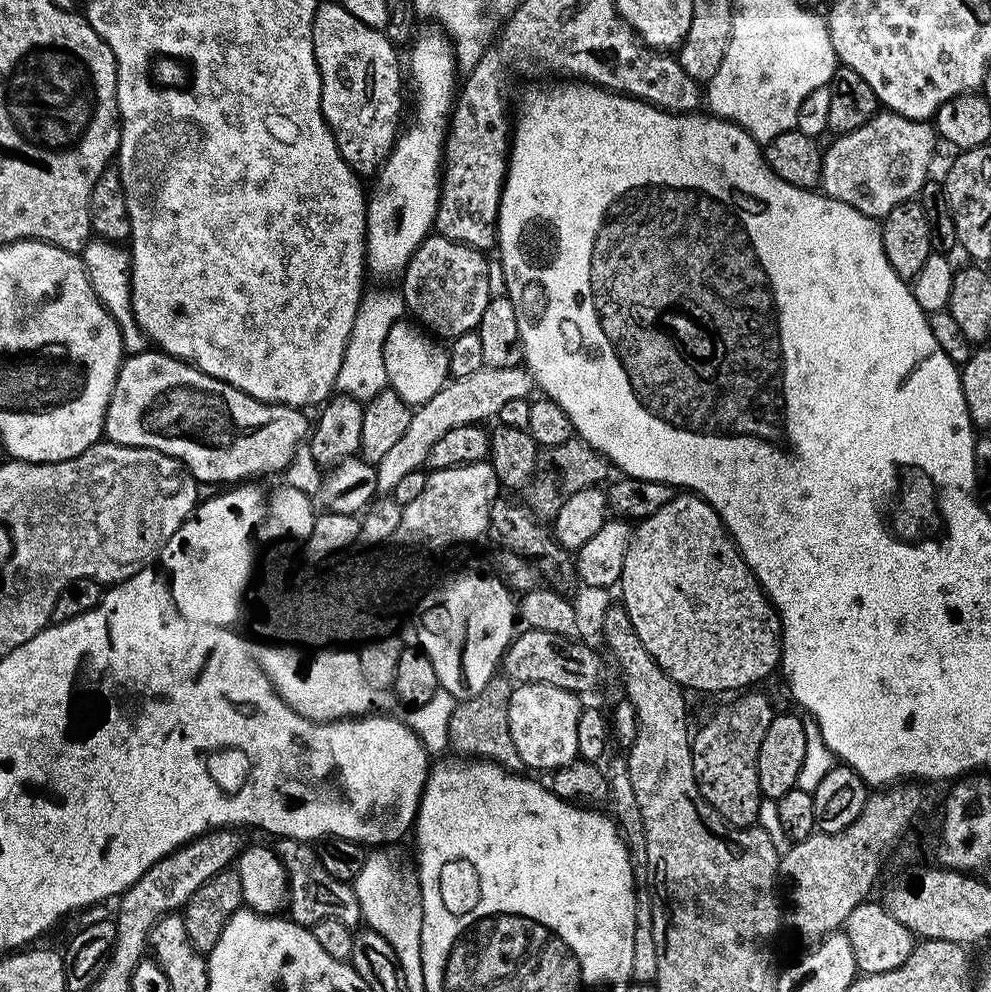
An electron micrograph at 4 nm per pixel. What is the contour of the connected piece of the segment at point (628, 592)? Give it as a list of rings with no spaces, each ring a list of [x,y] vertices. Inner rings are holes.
[[[676,494],[673,495],[670,502],[666,502],[666,506],[662,506],[662,510],[658,510],[658,514],[650,514],[646,519],[639,521],[635,525],[632,541],[629,544],[629,550],[626,553],[625,565],[622,566],[620,581],[618,583],[618,593],[622,599],[622,606],[628,612],[630,622],[634,626],[634,630],[638,634],[638,638],[642,642],[642,646],[646,646],[646,650],[654,658],[654,662],[658,662],[658,666],[662,666],[662,670],[666,670],[666,674],[670,674],[670,678],[674,678],[674,682],[685,690],[693,688],[696,692],[732,692],[737,690],[748,690],[759,680],[764,680],[772,671],[780,668],[780,650],[782,647],[782,633],[780,630],[780,618],[768,596],[764,593],[764,588],[756,580],[756,575],[750,570],[750,566],[744,560],[736,541],[732,539],[732,535],[724,527],[720,514],[715,512],[709,505],[707,500],[703,500],[695,494]]]

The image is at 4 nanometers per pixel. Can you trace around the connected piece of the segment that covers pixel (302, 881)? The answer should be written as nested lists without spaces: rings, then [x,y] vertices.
[[[287,838],[277,839],[275,843],[274,851],[280,857],[288,875],[286,912],[292,923],[301,924],[303,928],[310,930],[318,922],[322,922],[326,918],[334,918],[345,924],[346,927],[355,929],[356,923],[359,925],[362,917],[356,891],[352,888],[351,883],[334,878],[334,874],[328,873],[311,843]]]

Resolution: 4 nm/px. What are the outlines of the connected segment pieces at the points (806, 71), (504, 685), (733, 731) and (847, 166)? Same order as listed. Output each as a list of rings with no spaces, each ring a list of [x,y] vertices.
[[[806,8],[801,12],[756,12],[756,16],[740,16],[740,20],[732,20],[736,25],[736,40],[729,40],[732,48],[726,46],[718,72],[706,84],[706,104],[716,111],[713,113],[719,119],[743,128],[757,142],[773,140],[778,134],[797,127],[796,119],[800,116],[804,99],[815,88],[831,85],[832,75],[838,67],[825,21],[811,12]]]
[[[497,674],[490,682],[486,682],[486,687],[479,694],[474,694],[474,698],[457,703],[454,714],[450,714],[450,730],[448,731],[448,743],[457,757],[487,760],[517,774],[525,771],[526,766],[518,754],[518,746],[514,746],[514,738],[510,738],[510,694],[513,687],[512,681],[507,676]]]
[[[760,690],[745,691],[743,694],[737,695],[735,698],[732,698],[732,699],[737,698],[737,700],[732,700],[729,702],[729,704],[722,705],[721,708],[718,709],[717,712],[714,713],[713,716],[710,717],[709,720],[706,721],[705,724],[702,725],[701,728],[697,730],[697,732],[695,729],[694,735],[692,736],[692,761],[694,762],[694,778],[698,782],[698,790],[702,790],[702,798],[706,798],[706,802],[710,802],[710,806],[714,806],[714,810],[718,810],[718,814],[722,814],[722,818],[725,820],[725,822],[732,825],[732,827],[734,828],[751,828],[760,819],[760,801],[762,797],[760,795],[760,787],[758,786],[758,750],[762,746],[762,738],[766,738],[766,730],[770,730],[770,722],[772,721],[772,717],[774,715],[774,709],[772,709],[771,702],[768,701],[767,698],[764,697],[762,693],[756,691],[760,691]]]
[[[877,111],[858,130],[846,132],[835,137],[836,140],[822,152],[820,162],[820,183],[823,195],[831,200],[846,202],[854,210],[873,218],[883,218],[902,202],[919,197],[921,188],[929,183],[928,167],[938,145],[938,133],[931,123],[922,120],[907,120],[896,112]]]

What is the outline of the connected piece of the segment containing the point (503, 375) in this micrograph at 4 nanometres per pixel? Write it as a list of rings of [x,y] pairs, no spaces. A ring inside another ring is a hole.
[[[523,366],[514,368],[480,368],[474,374],[466,377],[449,379],[444,387],[434,394],[425,404],[419,405],[410,418],[410,426],[406,426],[406,434],[398,438],[386,458],[379,460],[376,466],[377,486],[384,494],[395,493],[398,482],[406,478],[406,474],[417,471],[427,461],[430,449],[442,434],[467,424],[488,422],[491,416],[496,416],[507,404],[520,400],[523,396],[531,397],[534,392],[534,381],[531,372]]]

